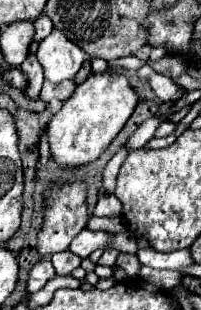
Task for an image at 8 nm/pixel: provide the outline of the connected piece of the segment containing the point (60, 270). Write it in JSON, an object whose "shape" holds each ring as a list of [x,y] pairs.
{"shape":[[[70,250],[66,252],[58,252],[52,256],[52,266],[56,270],[56,274],[60,276],[68,276],[76,266],[80,266],[80,258],[76,254],[72,254]]]}

